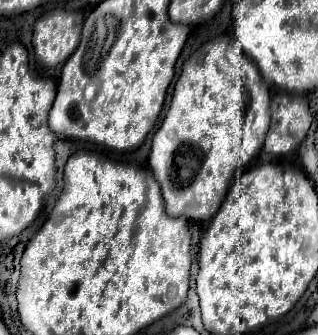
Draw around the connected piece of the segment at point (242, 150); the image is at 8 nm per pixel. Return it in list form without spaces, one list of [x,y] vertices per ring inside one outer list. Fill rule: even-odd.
[[[218,37],[194,51],[182,65],[182,73],[174,87],[174,97],[160,129],[152,137],[152,151],[148,157],[150,169],[162,189],[166,213],[172,217],[186,217],[190,221],[210,221],[222,205],[236,171],[260,153],[268,125],[270,89],[264,85],[256,65],[244,57],[240,45]]]

